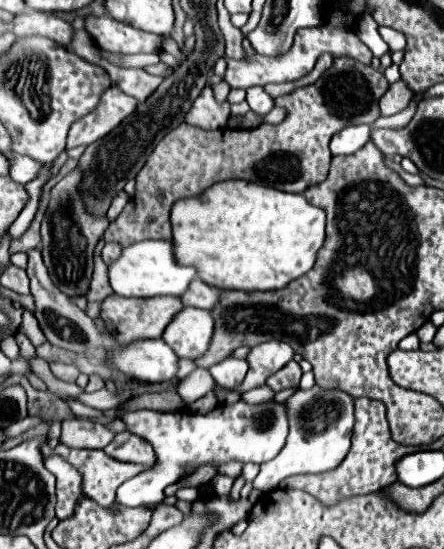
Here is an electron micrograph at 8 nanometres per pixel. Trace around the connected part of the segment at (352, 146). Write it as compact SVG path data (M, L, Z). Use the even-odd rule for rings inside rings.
M368 124L348 126L348 128L342 128L340 132L336 132L336 136L332 136L330 150L332 150L334 156L338 156L338 154L354 154L368 140L370 140L370 126Z

